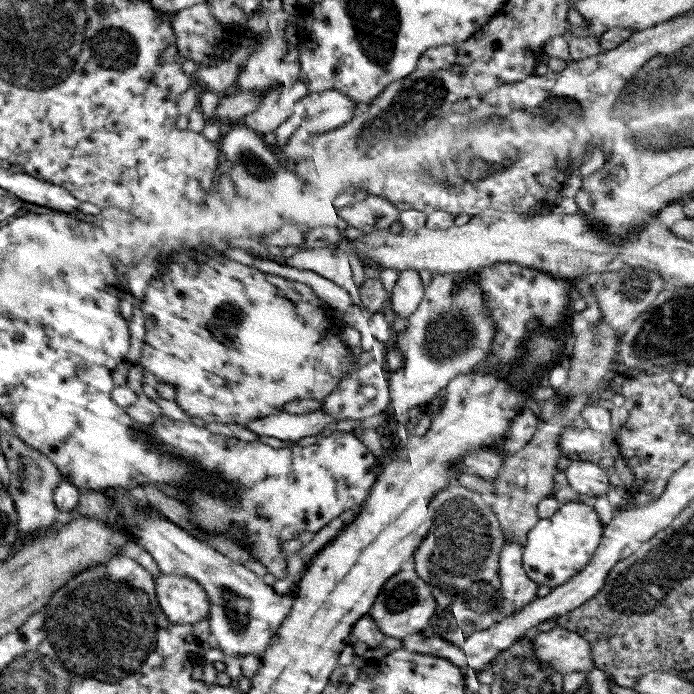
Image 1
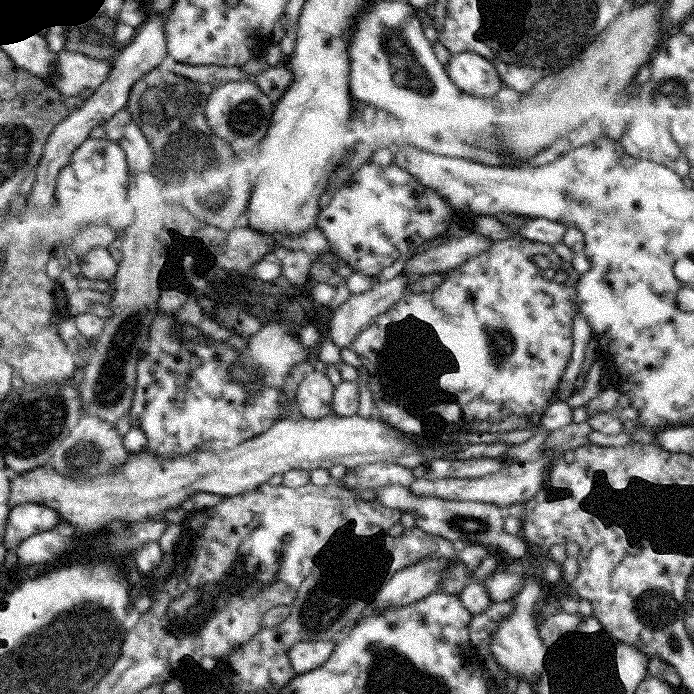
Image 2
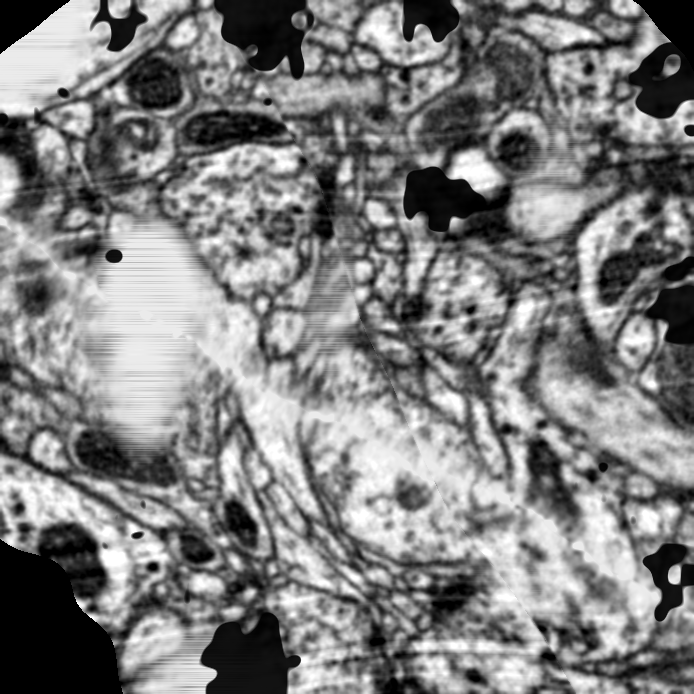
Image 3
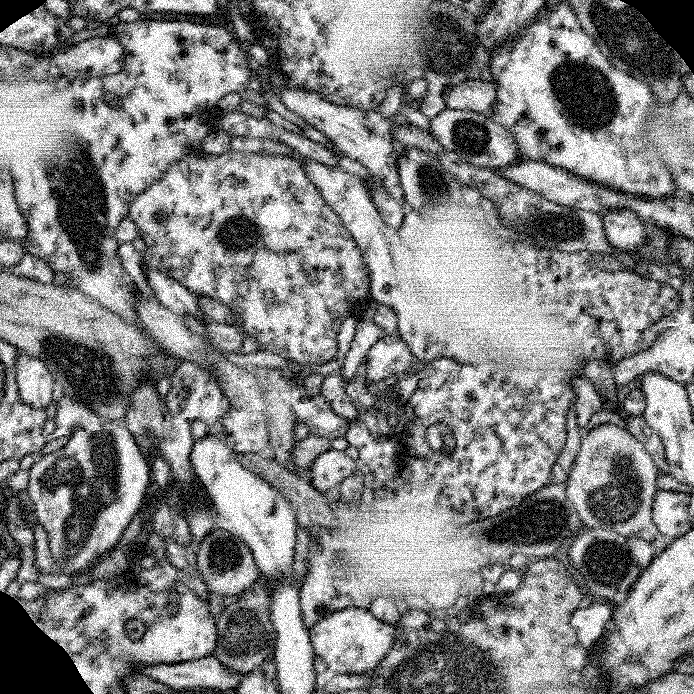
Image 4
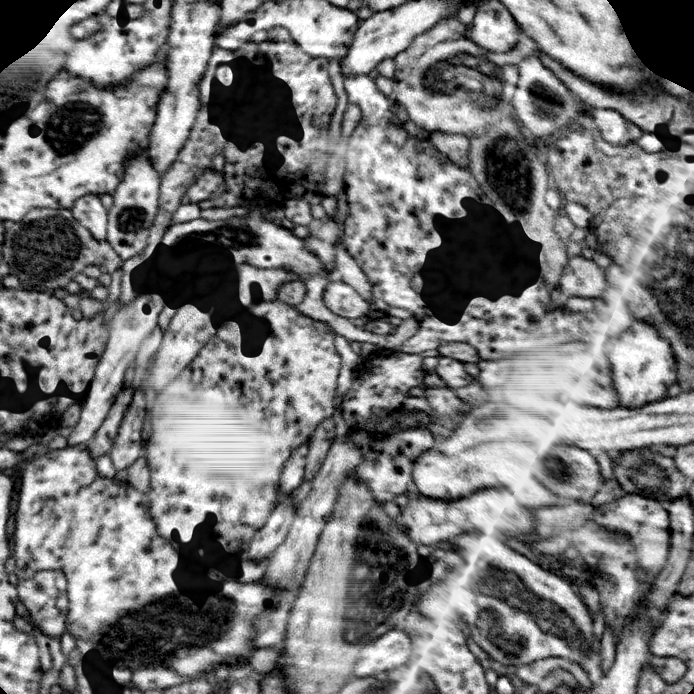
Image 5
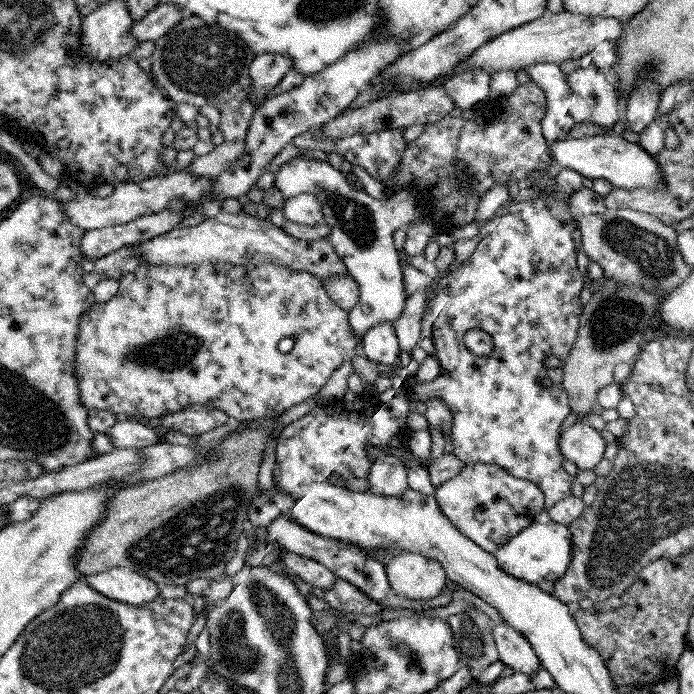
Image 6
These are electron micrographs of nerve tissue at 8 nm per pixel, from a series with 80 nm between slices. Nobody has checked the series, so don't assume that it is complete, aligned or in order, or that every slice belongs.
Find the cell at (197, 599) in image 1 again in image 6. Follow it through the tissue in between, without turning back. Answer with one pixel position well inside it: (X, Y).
(125, 586)

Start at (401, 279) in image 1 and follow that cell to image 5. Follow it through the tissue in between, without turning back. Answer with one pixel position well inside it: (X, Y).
(344, 302)

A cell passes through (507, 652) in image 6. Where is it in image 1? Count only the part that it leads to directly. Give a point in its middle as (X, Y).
(566, 651)

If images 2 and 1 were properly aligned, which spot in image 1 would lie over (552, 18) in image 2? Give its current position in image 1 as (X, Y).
(87, 630)

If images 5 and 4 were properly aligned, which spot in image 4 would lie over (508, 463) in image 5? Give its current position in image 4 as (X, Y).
(240, 518)

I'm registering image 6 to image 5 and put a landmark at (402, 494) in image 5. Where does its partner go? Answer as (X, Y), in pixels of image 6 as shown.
(263, 525)

